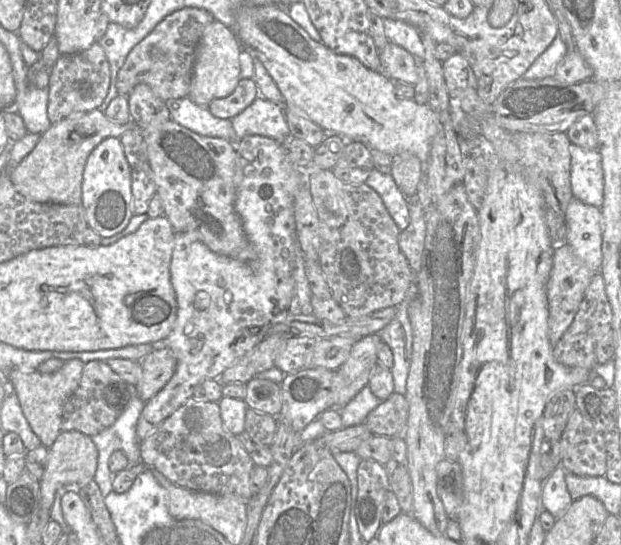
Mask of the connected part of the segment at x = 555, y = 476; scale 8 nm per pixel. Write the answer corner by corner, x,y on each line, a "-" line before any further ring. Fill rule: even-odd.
557,466
542,487
541,507
556,520
565,514
573,502
566,485
566,473
562,466

